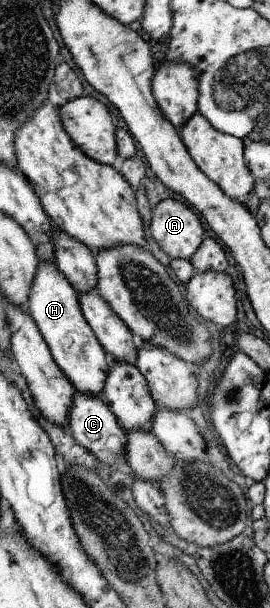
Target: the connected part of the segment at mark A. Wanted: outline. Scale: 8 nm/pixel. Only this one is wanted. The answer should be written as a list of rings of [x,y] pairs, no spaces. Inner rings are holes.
[[[170,197],[159,202],[153,212],[150,231],[152,231],[154,241],[171,258],[190,260],[204,239],[204,229],[196,213],[182,201]]]

